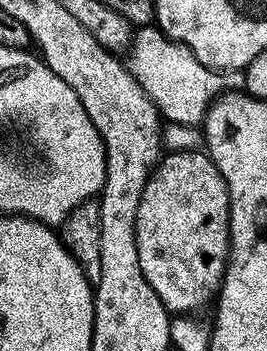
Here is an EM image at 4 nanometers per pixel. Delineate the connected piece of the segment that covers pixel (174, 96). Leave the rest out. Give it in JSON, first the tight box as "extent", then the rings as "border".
{"extent":[127,25,245,124],"border":[[[153,25],[140,26],[134,32],[127,52],[127,66],[156,105],[158,114],[170,123],[200,124],[217,95],[226,90],[242,90],[245,83],[242,72],[213,72],[203,66],[189,47],[166,38],[160,28]]]}

